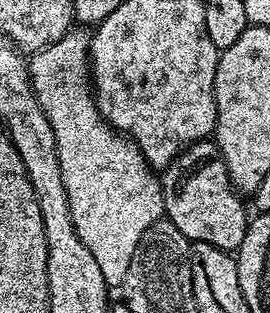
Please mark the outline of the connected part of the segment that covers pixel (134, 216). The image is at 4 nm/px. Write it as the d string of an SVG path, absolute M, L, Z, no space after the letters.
M75 26L57 42L34 53L29 60L30 79L37 102L41 102L41 110L45 110L45 118L49 118L49 126L53 126L53 138L57 138L57 158L61 158L61 176L65 181L65 194L69 194L69 212L73 218L73 226L77 226L77 235L81 238L81 242L85 242L85 247L89 249L89 254L93 254L97 267L101 269L101 274L105 278L107 285L119 286L122 285L125 274L129 274L129 262L133 262L137 242L141 242L145 230L149 230L149 226L153 226L153 222L164 219L163 186L156 169L152 168L150 162L143 157L142 150L135 145L134 140L128 138L124 133L115 131L107 123L107 119L102 116L99 112L99 107L95 104L93 81L91 79L90 37L90 33L84 27Z

